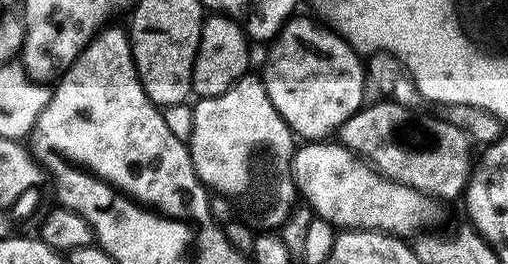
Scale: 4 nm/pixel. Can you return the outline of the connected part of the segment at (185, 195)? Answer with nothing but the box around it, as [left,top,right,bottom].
[30,29,221,245]

